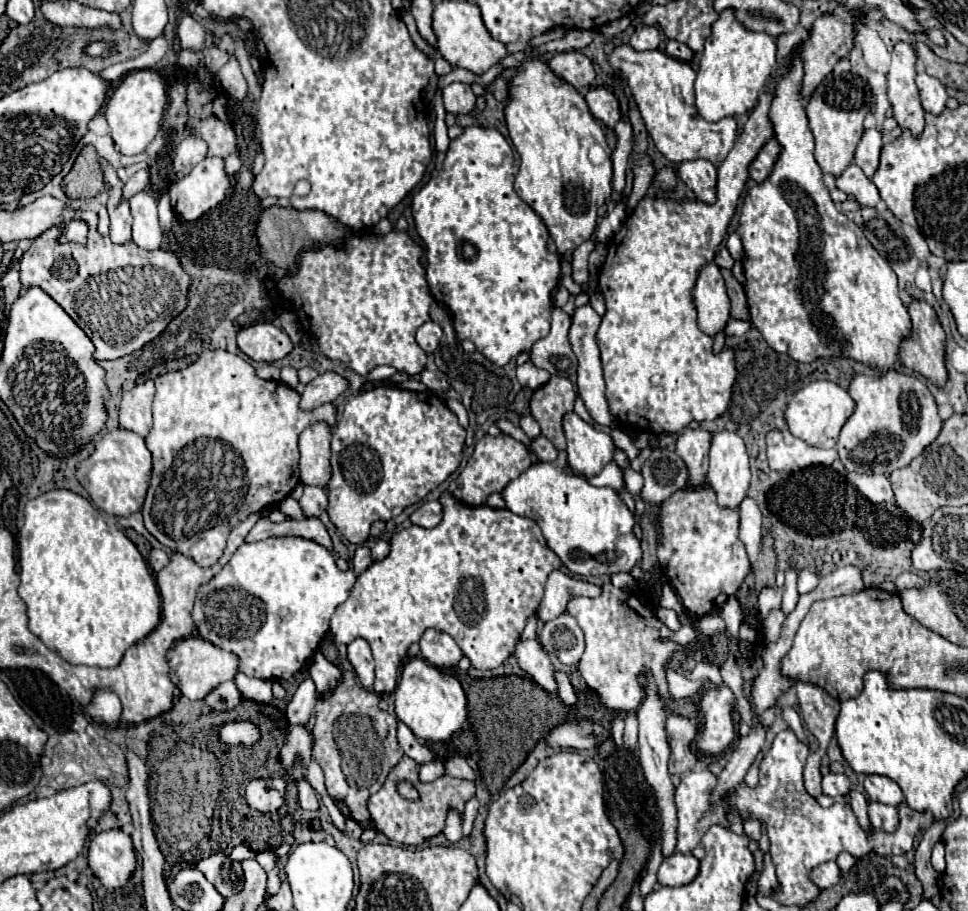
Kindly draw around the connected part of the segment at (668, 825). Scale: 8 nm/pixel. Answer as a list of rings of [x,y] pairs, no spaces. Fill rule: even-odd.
[[[648,675],[648,689],[646,689],[646,699],[644,703],[640,705],[636,717],[638,717],[638,727],[640,727],[640,763],[642,763],[642,769],[644,769],[644,777],[646,781],[652,785],[656,797],[658,797],[658,807],[662,811],[662,851],[664,851],[664,857],[668,857],[670,853],[674,853],[676,849],[676,805],[674,805],[674,785],[670,781],[670,775],[668,775],[668,757],[670,757],[670,747],[668,747],[668,741],[666,741],[666,731],[664,731],[664,721],[666,721],[666,711],[664,711],[664,703],[662,703],[662,697],[658,695],[658,689],[654,687],[654,681],[650,679]]]

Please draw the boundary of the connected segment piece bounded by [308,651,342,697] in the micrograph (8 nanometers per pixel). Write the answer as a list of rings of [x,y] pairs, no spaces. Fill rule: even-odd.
[[[320,651],[312,657],[312,663],[310,663],[308,671],[310,671],[310,675],[312,675],[314,683],[316,683],[316,689],[318,689],[318,693],[322,697],[330,695],[338,687],[338,683],[342,681],[340,669],[334,663],[326,661],[326,657]]]

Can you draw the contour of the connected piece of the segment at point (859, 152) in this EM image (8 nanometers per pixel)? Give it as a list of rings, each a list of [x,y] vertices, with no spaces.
[[[866,129],[862,133],[862,139],[858,141],[858,147],[856,147],[856,153],[854,153],[854,161],[868,177],[872,177],[876,167],[878,167],[880,149],[882,149],[880,131],[878,129]]]

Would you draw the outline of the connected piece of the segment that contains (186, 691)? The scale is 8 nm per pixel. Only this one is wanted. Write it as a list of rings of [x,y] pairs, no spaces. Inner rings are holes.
[[[186,637],[186,639],[176,641],[166,651],[166,661],[170,665],[172,683],[188,699],[204,699],[206,693],[210,693],[214,687],[218,687],[218,683],[232,679],[238,671],[236,655],[230,655],[228,651],[222,651],[222,649],[214,647],[212,643],[208,643],[204,639],[196,639],[196,637]]]

